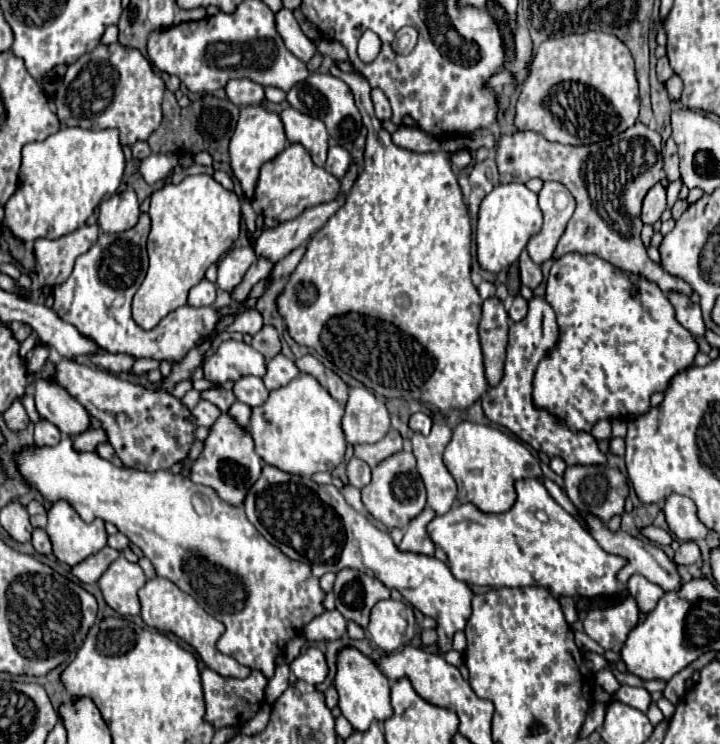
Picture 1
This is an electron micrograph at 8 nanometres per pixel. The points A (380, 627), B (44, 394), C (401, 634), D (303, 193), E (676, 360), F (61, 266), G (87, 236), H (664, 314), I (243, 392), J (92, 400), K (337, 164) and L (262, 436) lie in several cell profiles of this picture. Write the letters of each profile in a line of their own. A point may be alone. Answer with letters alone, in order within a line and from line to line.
A C
B
D
E H
F G
I
J
K
L

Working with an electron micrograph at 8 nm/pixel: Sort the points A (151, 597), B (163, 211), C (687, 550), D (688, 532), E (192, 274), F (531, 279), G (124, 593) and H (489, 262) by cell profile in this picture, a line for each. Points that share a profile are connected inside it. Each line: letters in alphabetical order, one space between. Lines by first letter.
A
B E
C
D
F
G
H

